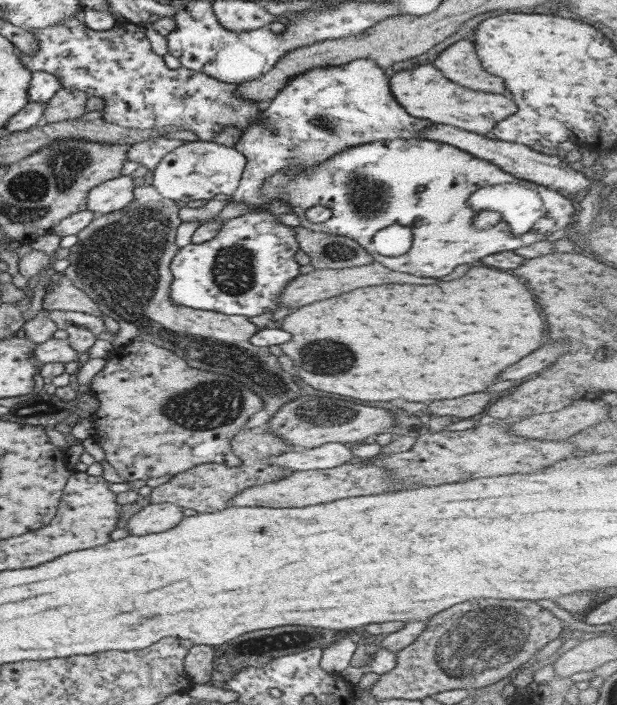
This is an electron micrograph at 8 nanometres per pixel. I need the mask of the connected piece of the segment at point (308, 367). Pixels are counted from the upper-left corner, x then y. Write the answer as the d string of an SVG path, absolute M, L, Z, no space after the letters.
M471 268L463 278L441 282L437 286L413 286L413 284L383 284L383 286L369 286L369 288L357 288L353 292L345 292L341 296L319 300L315 304L307 304L303 308L297 308L281 320L279 328L291 332L291 338L287 342L278 345L282 354L293 360L293 366L297 370L297 377L304 383L317 390L339 394L342 398L366 400L367 402L423 402L429 403L435 400L447 400L455 396L465 396L473 392L483 392L487 386L497 382L499 372L503 372L507 366L515 364L519 358L533 352L545 338L545 324L539 316L539 308L531 296L531 292L525 288L523 280L517 276L511 276L507 272L501 272L497 268Z

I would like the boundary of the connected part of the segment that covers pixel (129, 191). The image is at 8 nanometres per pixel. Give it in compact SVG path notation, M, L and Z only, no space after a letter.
M131 175L105 180L87 192L85 210L101 214L121 210L133 200L133 188L135 184Z

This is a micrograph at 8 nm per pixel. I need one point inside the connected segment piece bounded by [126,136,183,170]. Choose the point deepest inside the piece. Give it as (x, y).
(148, 153)

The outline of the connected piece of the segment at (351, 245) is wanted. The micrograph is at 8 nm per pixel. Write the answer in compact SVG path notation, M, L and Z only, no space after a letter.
M300 224L293 227L295 241L310 258L314 269L342 269L371 263L376 257L346 236L311 231Z

